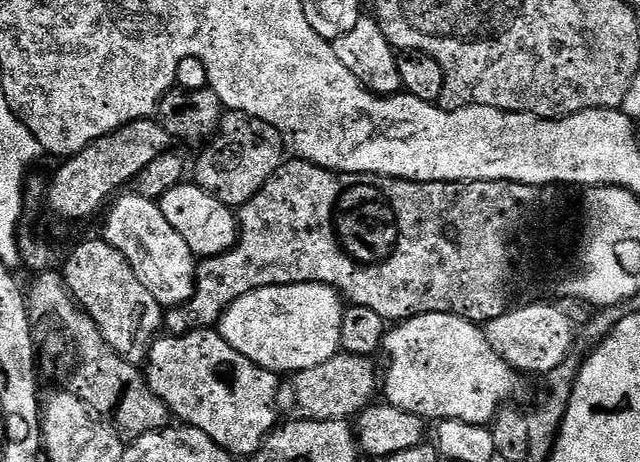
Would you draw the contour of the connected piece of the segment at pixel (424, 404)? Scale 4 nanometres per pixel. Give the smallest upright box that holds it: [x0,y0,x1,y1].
[382,312,519,426]

